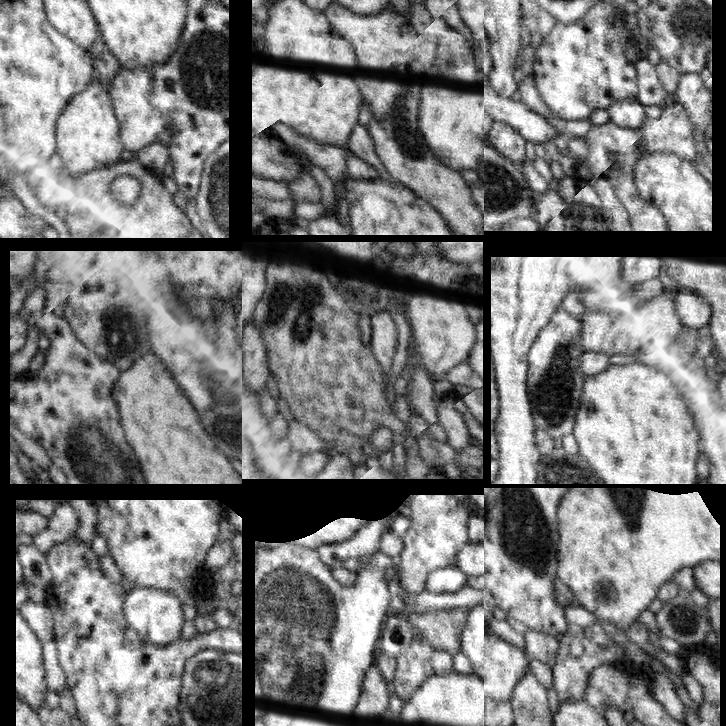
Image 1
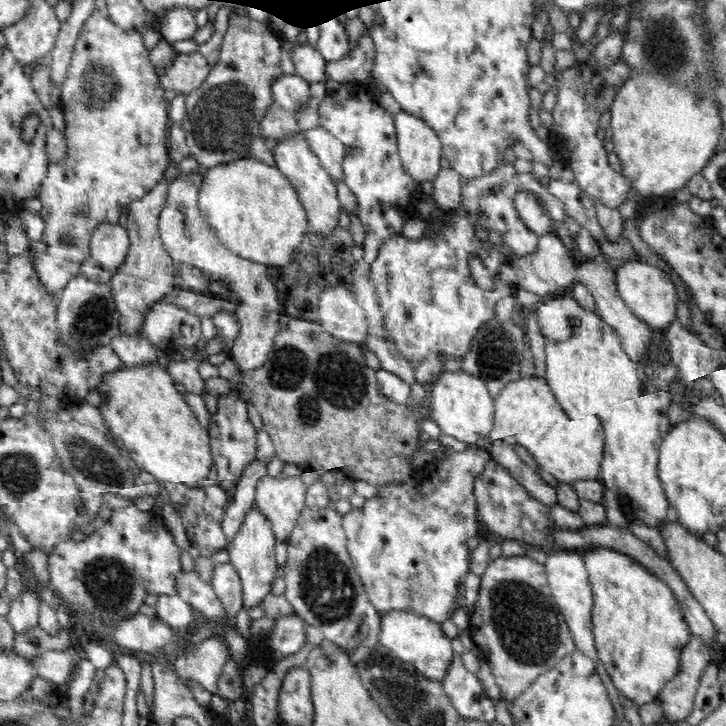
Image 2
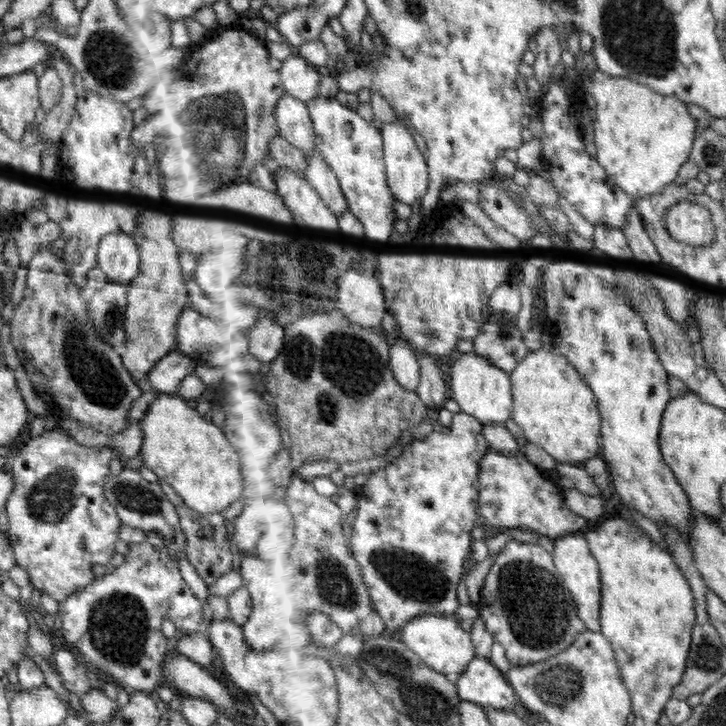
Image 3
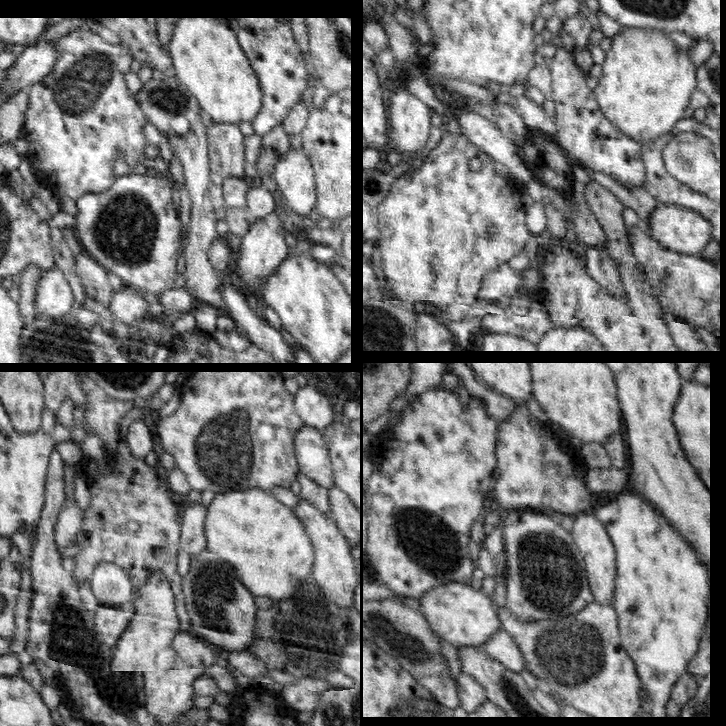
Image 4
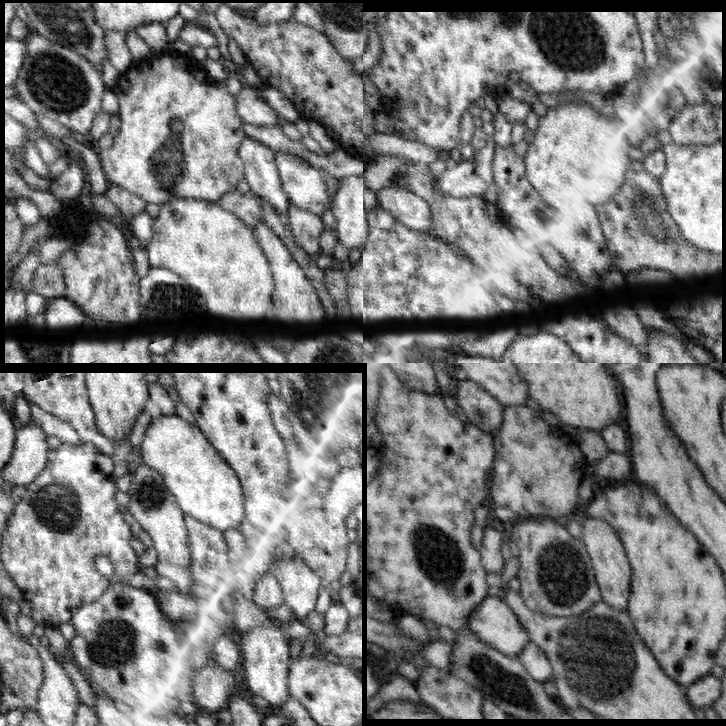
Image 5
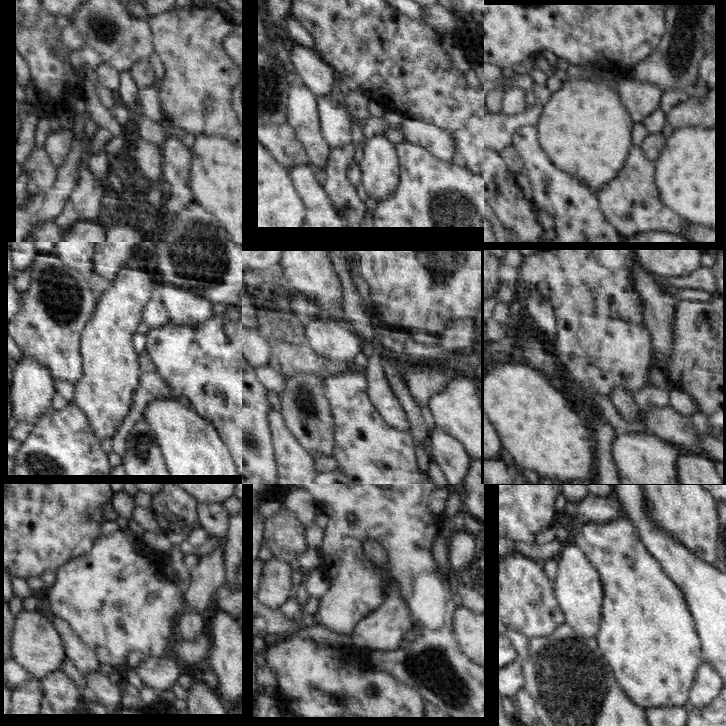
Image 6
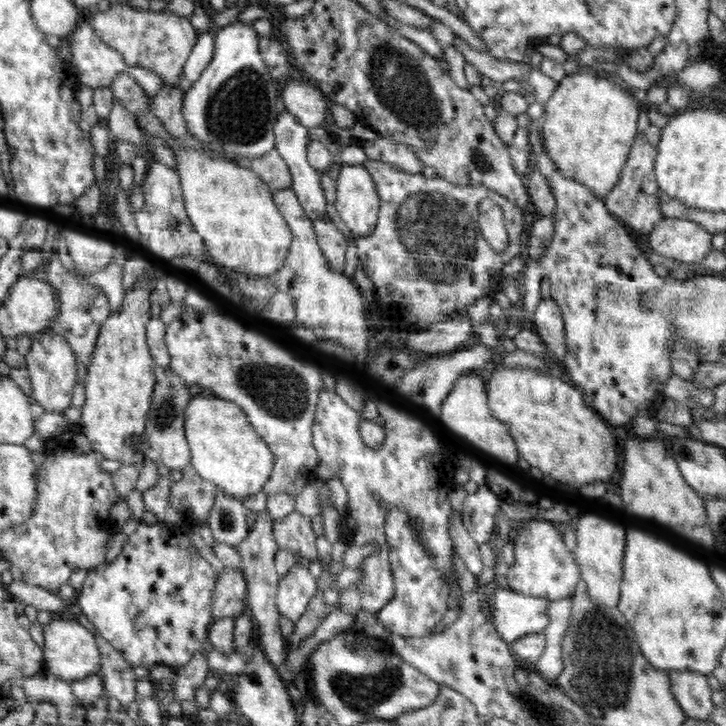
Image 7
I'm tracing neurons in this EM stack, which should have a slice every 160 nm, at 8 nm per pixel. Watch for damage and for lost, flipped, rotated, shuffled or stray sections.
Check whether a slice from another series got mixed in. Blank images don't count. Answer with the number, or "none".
none

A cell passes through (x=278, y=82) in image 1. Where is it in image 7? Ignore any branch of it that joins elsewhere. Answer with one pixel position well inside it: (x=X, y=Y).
(x=552, y=428)

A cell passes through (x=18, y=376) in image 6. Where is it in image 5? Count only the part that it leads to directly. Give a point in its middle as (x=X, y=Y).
(x=31, y=456)

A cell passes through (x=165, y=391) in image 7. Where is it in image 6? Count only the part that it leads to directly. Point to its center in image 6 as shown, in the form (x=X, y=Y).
(x=144, y=464)

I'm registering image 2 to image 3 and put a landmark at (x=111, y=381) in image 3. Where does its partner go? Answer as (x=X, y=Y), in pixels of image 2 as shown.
(x=94, y=358)

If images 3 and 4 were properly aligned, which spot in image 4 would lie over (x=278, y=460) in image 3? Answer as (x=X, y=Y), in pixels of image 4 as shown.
(x=298, y=84)

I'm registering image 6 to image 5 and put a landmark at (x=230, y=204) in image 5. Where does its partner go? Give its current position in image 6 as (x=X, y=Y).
(x=262, y=136)

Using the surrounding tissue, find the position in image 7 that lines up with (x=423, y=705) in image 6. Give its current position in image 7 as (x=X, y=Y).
(x=446, y=692)

